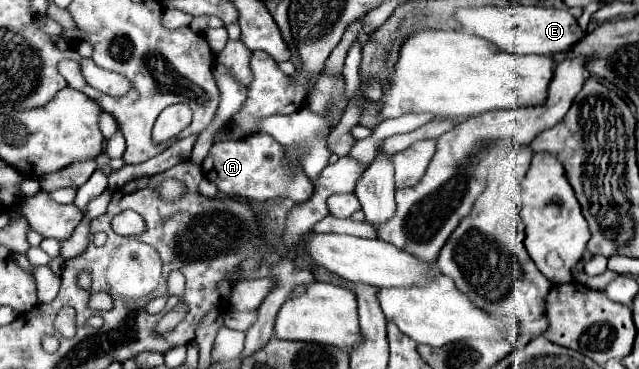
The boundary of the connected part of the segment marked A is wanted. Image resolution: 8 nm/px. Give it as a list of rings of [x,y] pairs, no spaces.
[[[255,132],[241,140],[215,142],[209,156],[201,164],[205,178],[217,184],[219,192],[231,198],[247,198],[253,202],[289,196],[297,204],[305,204],[313,196],[313,184],[305,176],[303,168],[291,164],[285,158],[285,148],[269,134]]]

